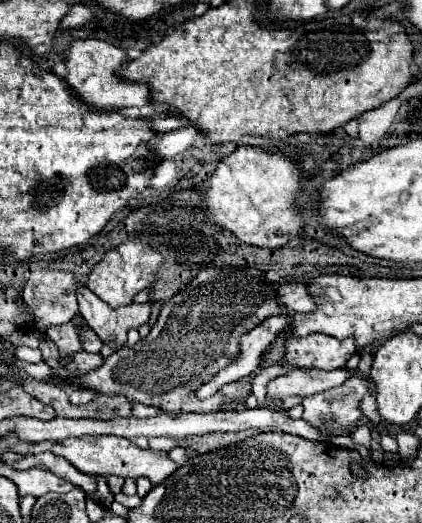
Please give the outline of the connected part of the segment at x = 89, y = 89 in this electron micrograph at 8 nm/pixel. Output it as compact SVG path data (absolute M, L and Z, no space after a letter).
M74 40L70 44L70 52L66 58L66 86L72 90L72 94L86 102L90 108L96 110L120 110L126 106L146 106L150 104L150 92L146 84L138 82L126 82L114 74L118 66L122 66L126 60L126 52L122 48L116 48L104 40Z

